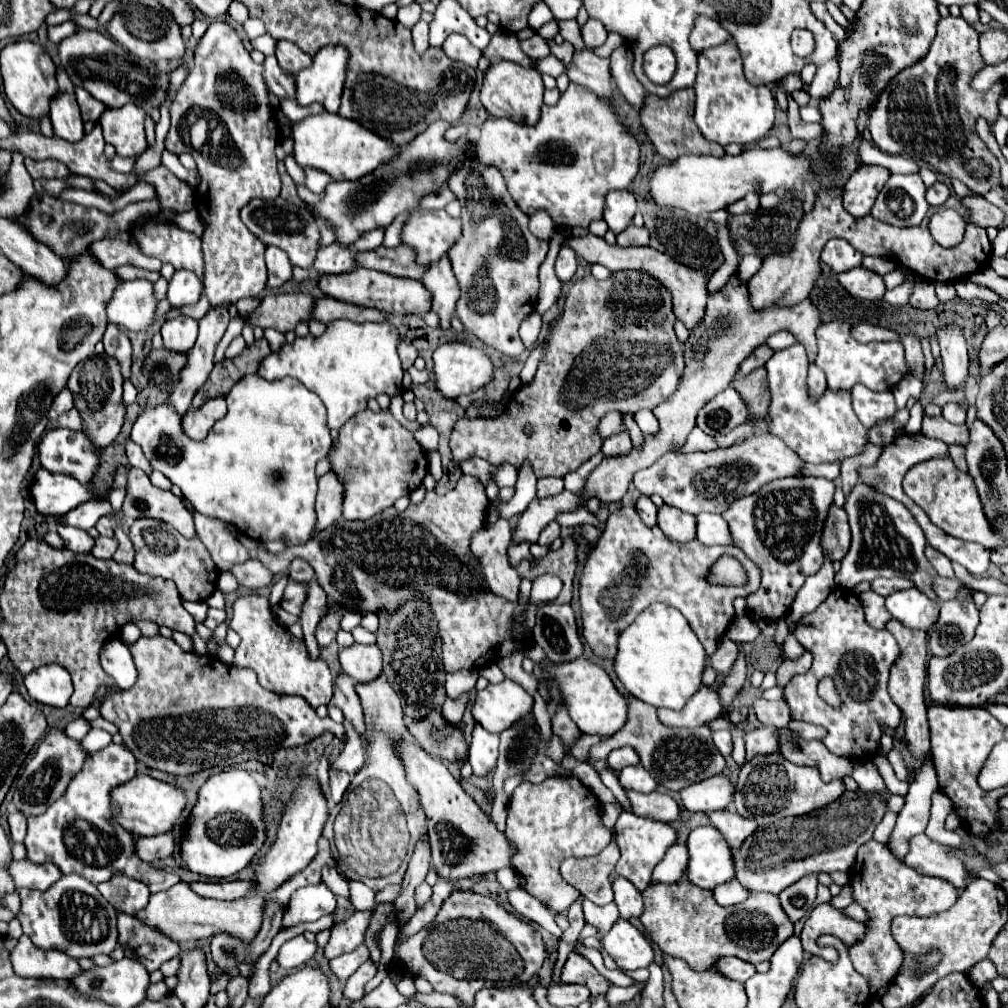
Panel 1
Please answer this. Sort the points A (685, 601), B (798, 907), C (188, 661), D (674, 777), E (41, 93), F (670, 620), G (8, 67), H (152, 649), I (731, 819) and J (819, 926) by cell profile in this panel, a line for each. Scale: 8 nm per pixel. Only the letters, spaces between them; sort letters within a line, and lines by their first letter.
A
B
C H
D
E G
F
I
J

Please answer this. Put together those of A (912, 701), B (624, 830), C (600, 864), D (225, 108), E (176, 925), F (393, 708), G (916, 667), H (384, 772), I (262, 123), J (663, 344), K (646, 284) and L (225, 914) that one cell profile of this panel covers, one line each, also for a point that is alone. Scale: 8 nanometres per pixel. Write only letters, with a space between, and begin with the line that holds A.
A G
B
C
D I
E L
F H
J K

